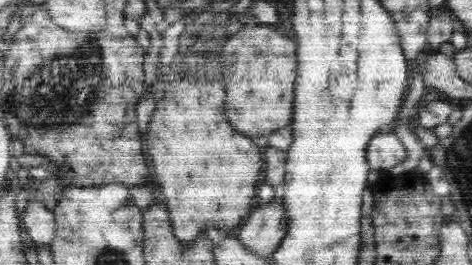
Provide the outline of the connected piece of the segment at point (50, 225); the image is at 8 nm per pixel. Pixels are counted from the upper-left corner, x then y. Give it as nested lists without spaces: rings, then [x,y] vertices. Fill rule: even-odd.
[[[43,202],[30,203],[23,212],[23,222],[36,247],[48,247],[55,236],[56,224],[51,206]]]

